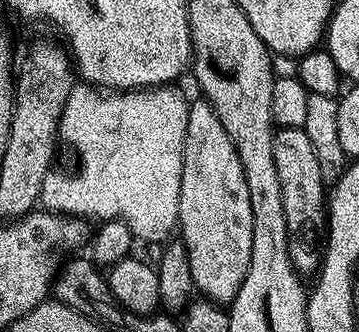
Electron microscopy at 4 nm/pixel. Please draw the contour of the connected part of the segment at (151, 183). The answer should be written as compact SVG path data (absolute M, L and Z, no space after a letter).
M76 85L68 94L66 105L62 109L58 135L61 140L72 146L74 154L80 158L80 171L56 171L50 169L42 181L39 202L43 210L54 211L58 215L67 215L85 221L103 221L106 219L121 219L130 229L133 240L144 243L156 243L163 245L173 238L178 227L180 217L180 186L182 185L182 157L184 156L184 137L186 135L186 121L188 120L189 100L184 100L184 95L179 91L179 86L165 85L162 87L145 87L134 91L117 91L105 93L91 85Z

